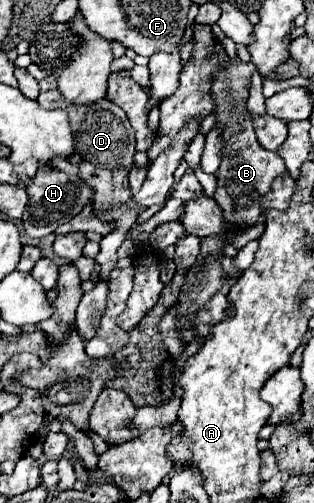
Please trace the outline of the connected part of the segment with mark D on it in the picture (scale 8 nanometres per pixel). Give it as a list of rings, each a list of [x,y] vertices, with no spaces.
[[[48,90],[48,92],[40,92],[38,102],[44,108],[64,108],[70,116],[70,124],[72,124],[72,132],[74,132],[74,140],[76,146],[74,150],[80,154],[80,158],[92,162],[94,166],[100,168],[126,168],[132,170],[134,166],[134,132],[132,126],[128,124],[128,120],[124,118],[122,108],[118,108],[116,104],[112,104],[110,100],[100,100],[98,104],[92,106],[76,106],[76,104],[66,104],[64,98],[58,94],[58,90]]]

